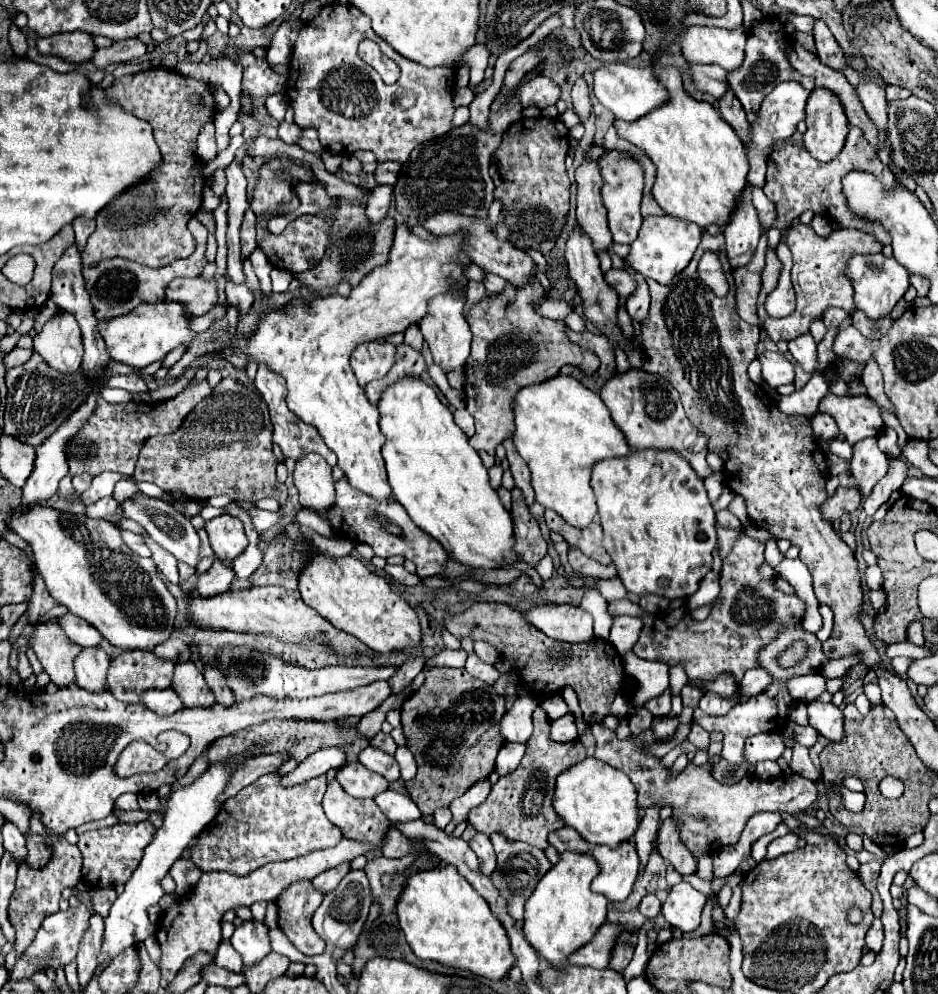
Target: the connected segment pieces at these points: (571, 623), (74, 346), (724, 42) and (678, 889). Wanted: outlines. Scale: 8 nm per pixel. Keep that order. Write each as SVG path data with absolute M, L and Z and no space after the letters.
M536 606L526 612L530 624L542 630L546 636L570 644L582 644L592 640L592 616L578 606Z
M62 312L34 336L34 350L46 360L50 368L66 374L78 372L82 362L78 322L68 312Z
M690 26L680 38L684 58L694 64L716 64L734 72L744 62L746 28L736 30Z
M680 882L670 888L666 902L662 904L662 916L674 928L682 932L696 930L700 926L700 912L706 904L706 896L694 890L690 884Z

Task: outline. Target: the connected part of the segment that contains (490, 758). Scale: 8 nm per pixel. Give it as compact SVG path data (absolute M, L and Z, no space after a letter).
M432 668L426 674L420 690L404 700L402 730L408 740L406 746L418 764L418 774L414 780L406 782L406 790L422 814L434 814L436 808L450 806L452 800L460 798L474 782L488 778L488 774L494 770L496 754L504 744L504 736L500 734L500 718L504 712L504 696L496 694L490 684L470 676L464 668Z

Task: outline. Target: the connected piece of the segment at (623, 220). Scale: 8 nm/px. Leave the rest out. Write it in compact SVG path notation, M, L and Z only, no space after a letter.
M618 150L606 152L604 156L600 156L598 162L604 178L602 198L608 210L608 222L610 222L610 232L614 236L614 242L632 244L632 240L636 240L638 230L642 226L642 216L640 216L640 200L642 200L642 188L644 188L642 168L634 160L624 160L624 152L618 152Z

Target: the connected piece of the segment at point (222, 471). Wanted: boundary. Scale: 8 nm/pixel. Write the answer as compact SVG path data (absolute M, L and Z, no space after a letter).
M224 378L184 420L174 436L154 436L138 456L136 480L160 486L164 492L182 492L190 500L208 500L226 494L232 500L256 502L276 498L286 506L288 490L276 480L276 456L272 454L272 424L268 406L254 386L242 386Z

